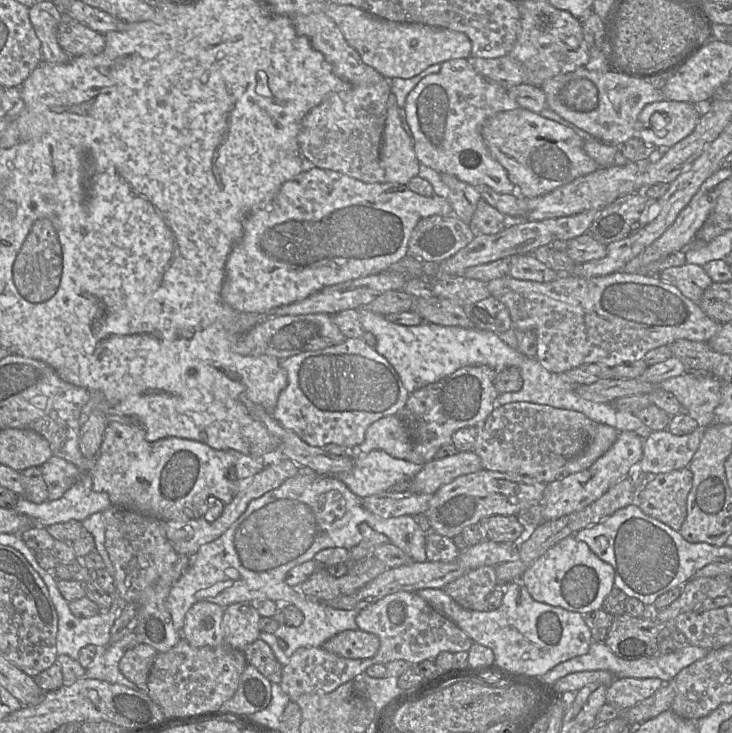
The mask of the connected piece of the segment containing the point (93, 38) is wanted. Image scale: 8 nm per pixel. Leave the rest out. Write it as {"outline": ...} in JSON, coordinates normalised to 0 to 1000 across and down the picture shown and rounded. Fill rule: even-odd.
{"outline":[[[89,22],[79,35],[78,53],[98,78],[137,74],[143,65],[142,46]]]}

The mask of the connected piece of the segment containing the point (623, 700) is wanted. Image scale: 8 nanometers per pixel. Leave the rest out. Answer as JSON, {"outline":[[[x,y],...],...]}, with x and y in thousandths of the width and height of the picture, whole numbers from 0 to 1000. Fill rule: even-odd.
{"outline":[[[840,925],[829,936],[828,959],[858,969],[892,948],[906,933],[900,925]]]}

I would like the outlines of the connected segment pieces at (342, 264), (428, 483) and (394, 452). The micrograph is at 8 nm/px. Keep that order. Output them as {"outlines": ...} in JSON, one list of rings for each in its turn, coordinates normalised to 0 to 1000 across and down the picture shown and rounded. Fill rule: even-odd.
{"outlines":[[[[425,228],[402,244],[389,248],[369,273],[335,296],[332,321],[318,337],[309,356],[302,405],[310,416],[325,426],[362,428],[383,417],[414,409],[444,392],[516,374],[530,368],[533,363],[557,348],[560,322],[574,302],[590,295],[612,295],[617,292],[617,288],[612,271],[596,265],[581,269],[561,261],[555,252],[534,248],[497,250],[464,235]]],[[[624,617],[604,626],[592,626],[578,634],[563,652],[560,670],[593,675],[605,662],[622,652],[652,644],[658,638],[656,623],[648,617]]],[[[534,566],[508,577],[486,618],[522,614],[542,626],[560,626],[564,604],[559,588],[545,566]]]]}

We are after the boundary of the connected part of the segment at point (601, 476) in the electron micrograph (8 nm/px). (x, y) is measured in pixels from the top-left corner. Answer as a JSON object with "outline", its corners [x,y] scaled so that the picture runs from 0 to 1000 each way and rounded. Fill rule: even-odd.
{"outline":[[[846,588],[839,606],[806,637],[749,659],[739,683],[740,709],[760,709],[792,697],[820,679],[840,659],[861,649],[877,625],[878,602],[880,599],[865,588]]]}

